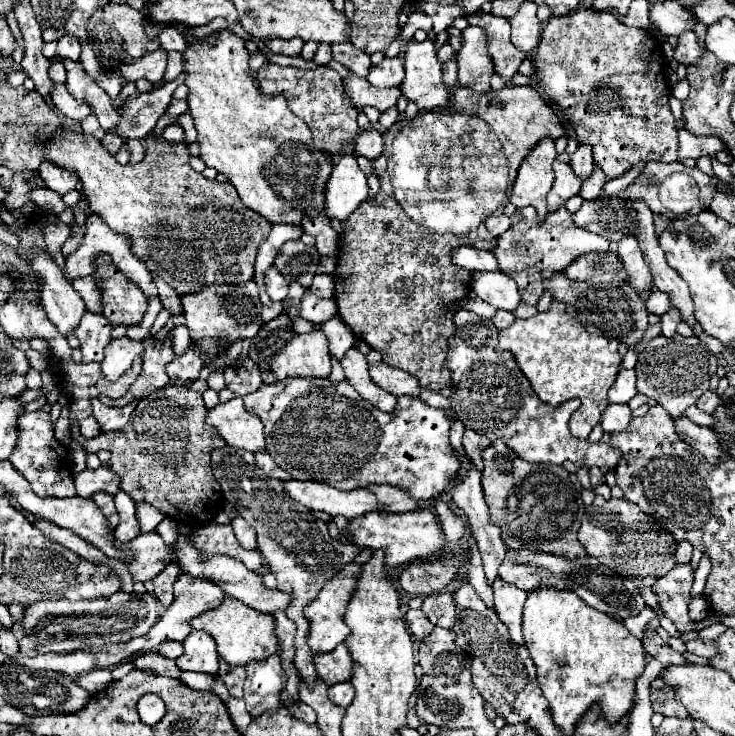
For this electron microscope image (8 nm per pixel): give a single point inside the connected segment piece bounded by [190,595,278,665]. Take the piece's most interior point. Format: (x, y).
(242, 634)

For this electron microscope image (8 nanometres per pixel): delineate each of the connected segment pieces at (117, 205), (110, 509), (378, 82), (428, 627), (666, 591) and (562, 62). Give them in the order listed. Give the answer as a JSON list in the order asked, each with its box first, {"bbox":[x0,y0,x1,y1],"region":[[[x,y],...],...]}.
[{"bbox":[38,127,272,295],"region":[[[66,127],[52,137],[42,139],[38,145],[46,147],[44,157],[58,167],[78,175],[82,183],[82,197],[88,201],[88,207],[116,233],[128,235],[132,253],[146,263],[152,277],[166,281],[178,295],[196,293],[212,283],[246,283],[254,277],[254,257],[260,243],[268,237],[272,223],[256,215],[252,209],[244,207],[238,199],[236,189],[230,183],[208,181],[196,173],[188,159],[186,143],[170,145],[164,139],[146,137],[146,155],[140,163],[120,165],[94,135],[76,133]]]},{"bbox":[92,493,118,529],"region":[[[96,493],[92,499],[94,499],[94,503],[98,505],[98,509],[102,511],[102,515],[106,517],[110,529],[114,529],[116,523],[118,523],[118,515],[116,515],[116,507],[114,507],[112,495],[108,495],[108,493]]]},{"bbox":[368,57,404,87],"region":[[[402,57],[384,59],[378,67],[372,67],[368,73],[368,81],[376,87],[398,87],[402,79],[404,79]]]},{"bbox":[404,611,434,639],"region":[[[408,611],[404,619],[406,619],[406,625],[410,627],[410,633],[412,633],[414,637],[418,637],[418,639],[430,635],[432,629],[434,629],[434,625],[424,617],[422,611]]]},{"bbox":[652,563,694,633],"region":[[[680,563],[652,585],[652,591],[660,601],[660,609],[674,621],[680,633],[690,633],[694,629],[694,621],[688,615],[688,603],[692,601],[692,579],[692,563]]]},{"bbox":[536,9,678,179],"region":[[[580,9],[570,15],[550,17],[542,31],[536,57],[538,85],[544,95],[562,107],[564,117],[576,131],[576,139],[592,147],[594,163],[602,167],[608,179],[620,177],[640,161],[676,161],[678,131],[670,113],[668,99],[672,85],[668,81],[668,65],[664,61],[662,43],[646,29],[626,27],[612,13]]]}]

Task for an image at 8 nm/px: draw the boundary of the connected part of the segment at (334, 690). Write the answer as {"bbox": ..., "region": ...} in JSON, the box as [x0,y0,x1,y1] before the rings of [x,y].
{"bbox":[328,683,354,707],"region":[[[336,683],[330,687],[328,695],[330,695],[332,703],[336,703],[340,707],[348,707],[354,699],[354,687],[352,687],[352,683]]]}

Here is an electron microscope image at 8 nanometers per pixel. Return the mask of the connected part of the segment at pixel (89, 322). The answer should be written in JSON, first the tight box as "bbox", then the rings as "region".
{"bbox":[74,311,112,363],"region":[[[86,311],[80,319],[74,335],[80,341],[84,361],[100,363],[104,359],[104,347],[112,339],[112,323],[108,323],[104,313]]]}

